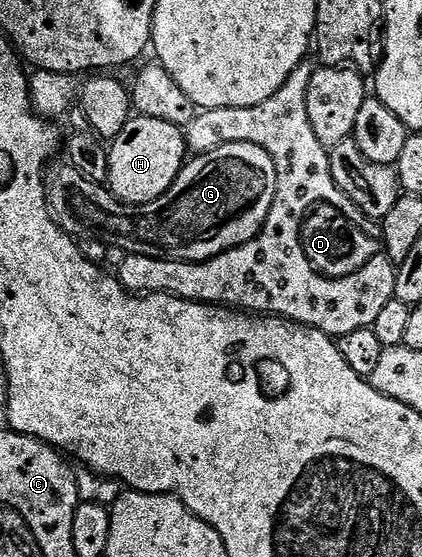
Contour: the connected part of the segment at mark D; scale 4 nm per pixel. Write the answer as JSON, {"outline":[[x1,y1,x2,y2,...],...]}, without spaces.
{"outline":[[309,60,300,62,295,68,295,72,291,72,291,76,287,76,287,84,283,84,283,88,279,88,279,92,275,92,275,96,271,96,271,100,263,100,263,104,255,104,251,108,201,110,197,119,190,126,184,127,186,147,212,148,223,142,256,142,259,148,263,148,263,152,267,152,267,156,271,156,277,173,277,187,275,188,273,207,261,231,247,244,237,246,234,250,228,250,214,258,208,258,205,262,170,262,168,258,125,254,122,257,121,267,115,270,115,277,126,290,130,290,133,294,173,294,177,298,185,298,189,302,207,302,215,306,227,306,242,312,252,312,258,316,288,318,291,322,315,328,334,340,343,337,347,332,370,329,375,324,375,319,379,317,379,311,394,298,395,280,397,279,395,263,385,255,379,245,381,242,380,225,374,219,368,218,363,212,359,212,359,208,355,208,355,204,351,204,351,200,347,200,347,196,343,196,343,192,339,192,339,184,335,184,335,180,331,176,329,150,321,143,319,136,315,136,315,128,311,128,311,116,307,116,307,92,315,69,314,63,311,64,311,62]]}

